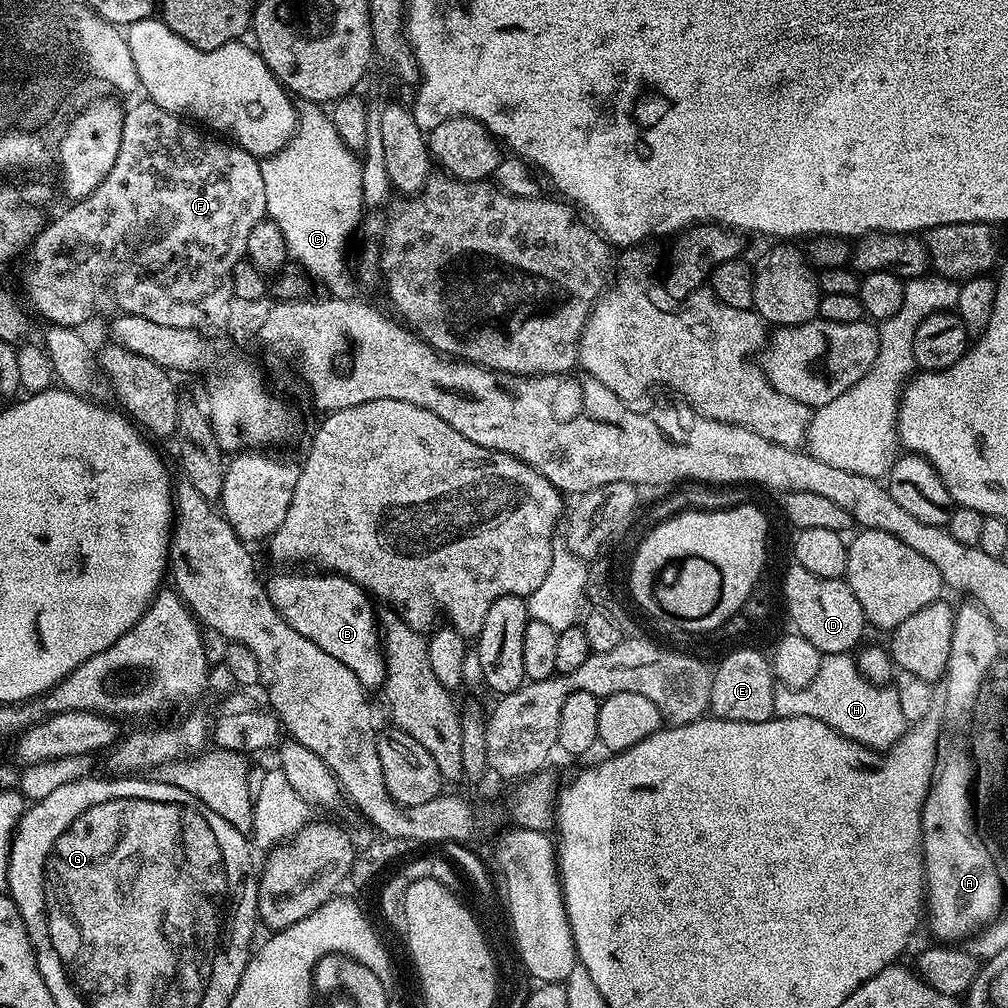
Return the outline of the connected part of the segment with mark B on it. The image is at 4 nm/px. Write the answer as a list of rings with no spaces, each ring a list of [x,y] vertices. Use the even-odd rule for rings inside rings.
[[[304,572],[301,576],[276,576],[267,581],[270,602],[298,634],[350,666],[364,689],[379,689],[384,683],[385,666],[378,616],[375,611],[372,613],[373,601],[363,588],[345,576],[312,572]]]

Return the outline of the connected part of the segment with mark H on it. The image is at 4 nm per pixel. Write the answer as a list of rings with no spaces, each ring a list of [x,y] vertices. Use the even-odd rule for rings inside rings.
[[[849,653],[825,655],[817,676],[802,689],[777,687],[774,694],[776,716],[818,718],[848,740],[857,740],[873,750],[887,750],[904,735],[906,721],[902,712],[901,694],[895,687],[872,683],[860,672]]]

